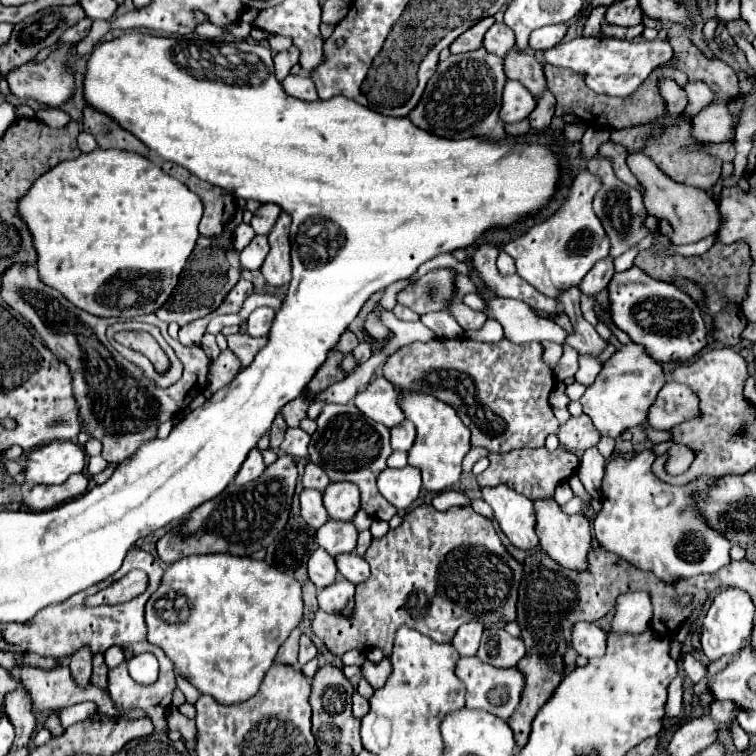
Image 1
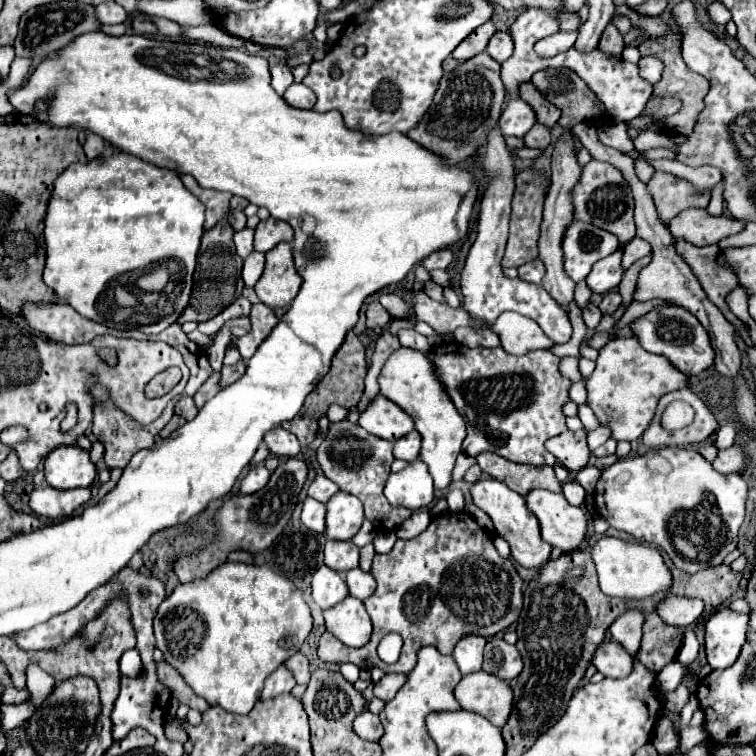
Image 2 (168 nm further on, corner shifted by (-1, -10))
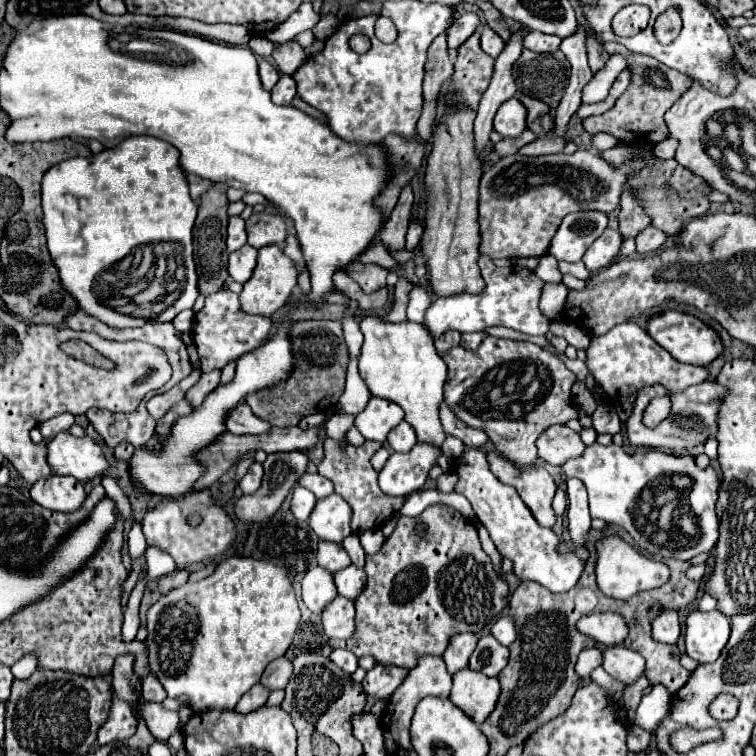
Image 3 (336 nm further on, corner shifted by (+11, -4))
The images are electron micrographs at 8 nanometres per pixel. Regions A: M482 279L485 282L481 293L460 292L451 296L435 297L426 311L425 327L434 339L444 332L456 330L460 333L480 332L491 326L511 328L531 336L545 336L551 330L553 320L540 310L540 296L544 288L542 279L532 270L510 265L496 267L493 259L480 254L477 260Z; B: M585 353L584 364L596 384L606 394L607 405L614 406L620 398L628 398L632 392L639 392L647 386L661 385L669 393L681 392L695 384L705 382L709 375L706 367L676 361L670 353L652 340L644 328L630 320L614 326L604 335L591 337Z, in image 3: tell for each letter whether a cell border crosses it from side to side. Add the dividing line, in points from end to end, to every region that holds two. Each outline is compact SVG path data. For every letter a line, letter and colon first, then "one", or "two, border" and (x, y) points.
A: one
B: one

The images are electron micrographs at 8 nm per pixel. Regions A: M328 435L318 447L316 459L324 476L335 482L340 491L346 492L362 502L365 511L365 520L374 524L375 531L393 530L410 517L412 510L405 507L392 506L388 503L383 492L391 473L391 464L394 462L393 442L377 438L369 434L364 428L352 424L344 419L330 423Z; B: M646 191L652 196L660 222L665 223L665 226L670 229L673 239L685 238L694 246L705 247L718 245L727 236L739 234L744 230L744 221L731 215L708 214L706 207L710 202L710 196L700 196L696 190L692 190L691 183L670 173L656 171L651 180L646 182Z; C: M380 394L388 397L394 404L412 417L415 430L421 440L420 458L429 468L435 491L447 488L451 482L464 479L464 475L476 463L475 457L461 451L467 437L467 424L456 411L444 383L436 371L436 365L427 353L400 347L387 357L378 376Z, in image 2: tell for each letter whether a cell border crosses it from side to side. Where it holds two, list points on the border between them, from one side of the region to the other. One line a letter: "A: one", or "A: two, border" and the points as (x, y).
A: one
B: two, border (705, 209), (686, 208), (670, 220), (664, 222)
C: two, border (461, 451), (457, 455), (451, 471), (451, 479), (453, 481)

